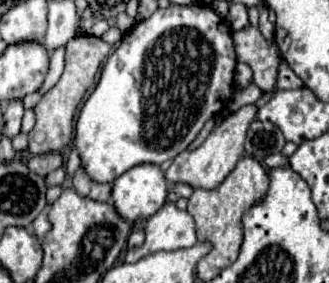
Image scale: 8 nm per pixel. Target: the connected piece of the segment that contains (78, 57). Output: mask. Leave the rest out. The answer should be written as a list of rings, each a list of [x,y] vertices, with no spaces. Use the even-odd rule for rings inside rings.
[[[76,35],[74,39],[68,41],[68,45],[66,45],[66,67],[64,67],[60,81],[48,93],[44,93],[42,101],[34,107],[36,125],[28,133],[30,151],[34,155],[60,151],[64,145],[68,145],[68,141],[72,139],[72,131],[74,131],[72,125],[74,125],[74,113],[78,109],[78,103],[82,101],[84,93],[94,85],[96,73],[98,73],[102,61],[108,57],[108,53],[110,53],[110,45],[104,43],[98,37],[92,37],[92,35]]]

